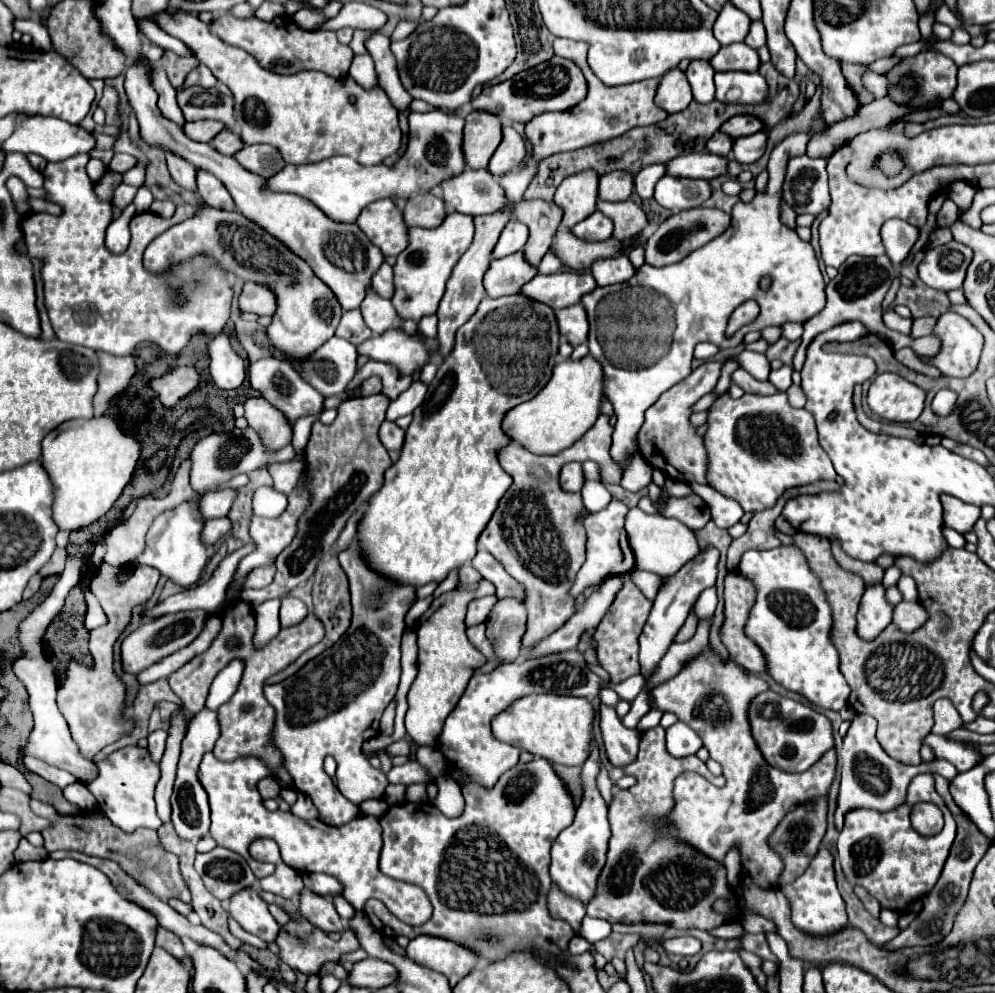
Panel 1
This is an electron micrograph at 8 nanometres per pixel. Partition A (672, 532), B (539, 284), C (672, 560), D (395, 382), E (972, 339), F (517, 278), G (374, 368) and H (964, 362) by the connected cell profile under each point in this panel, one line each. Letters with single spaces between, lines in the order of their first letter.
A C
B
D G
E H
F

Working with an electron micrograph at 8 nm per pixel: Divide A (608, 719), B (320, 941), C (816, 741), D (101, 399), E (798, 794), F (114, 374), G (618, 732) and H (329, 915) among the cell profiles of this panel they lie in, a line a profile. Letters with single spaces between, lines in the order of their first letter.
A G
B
C
D F
E
H

